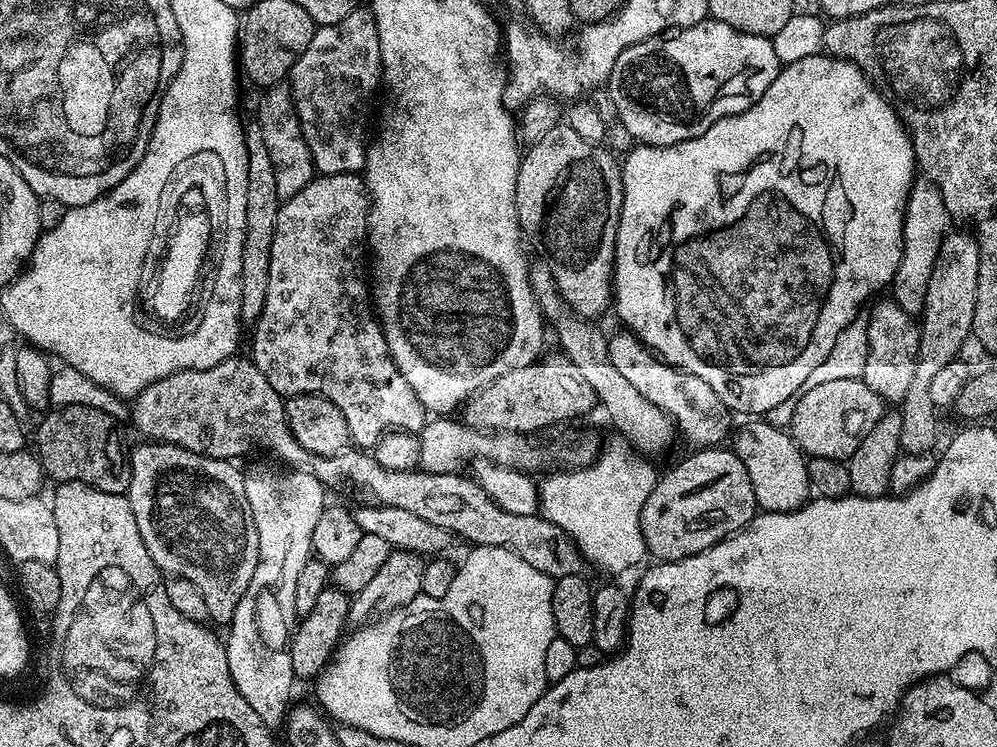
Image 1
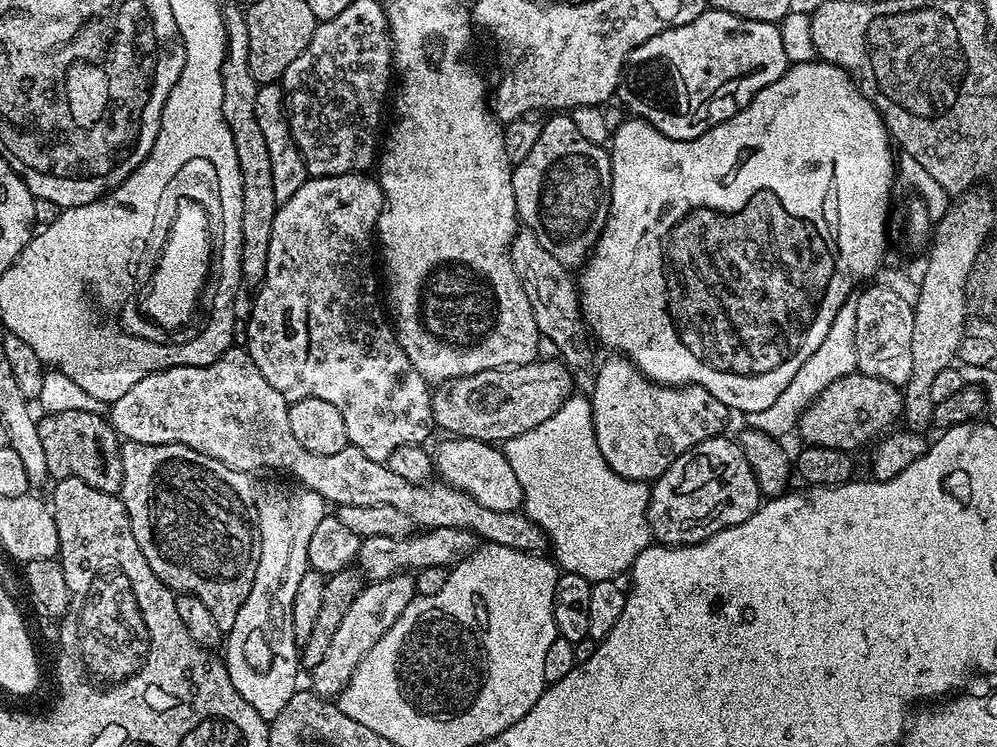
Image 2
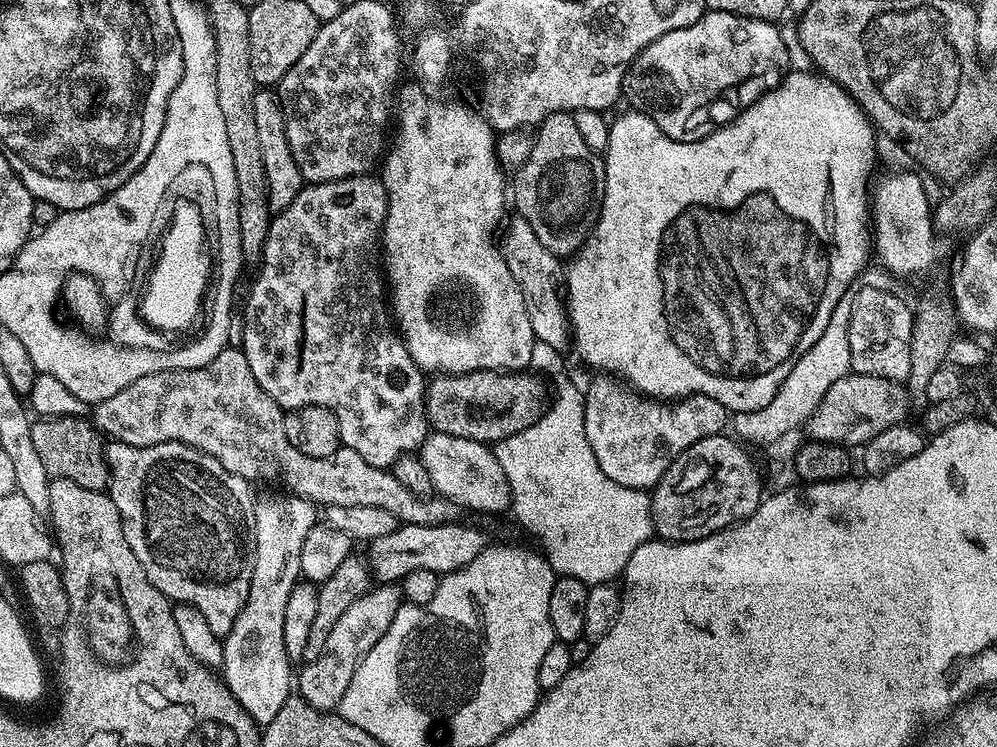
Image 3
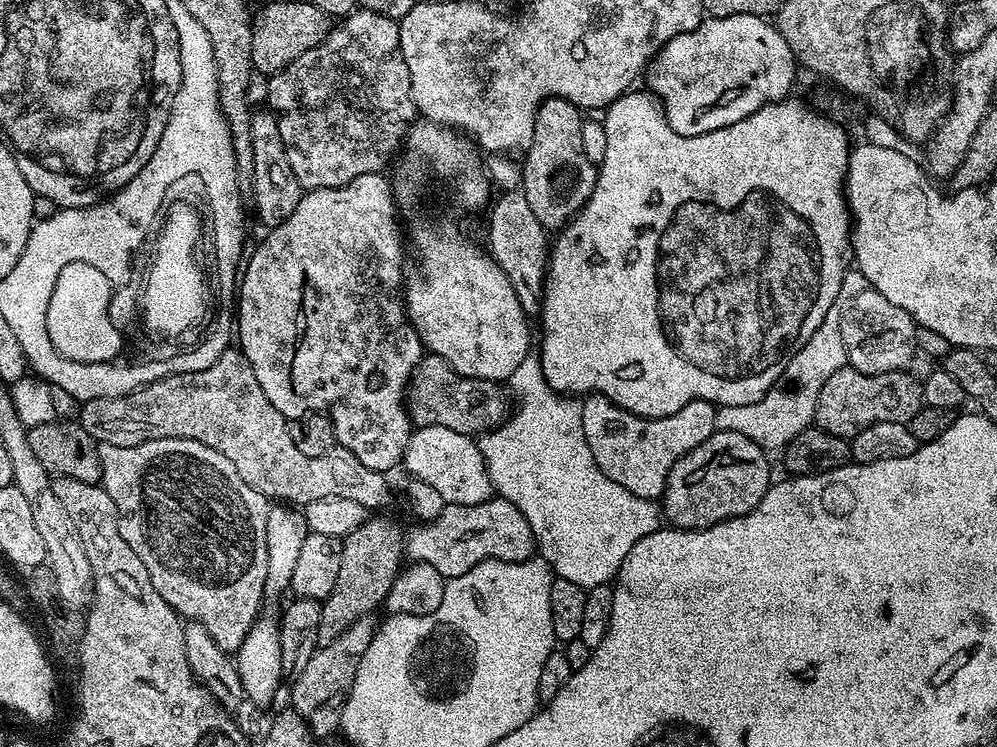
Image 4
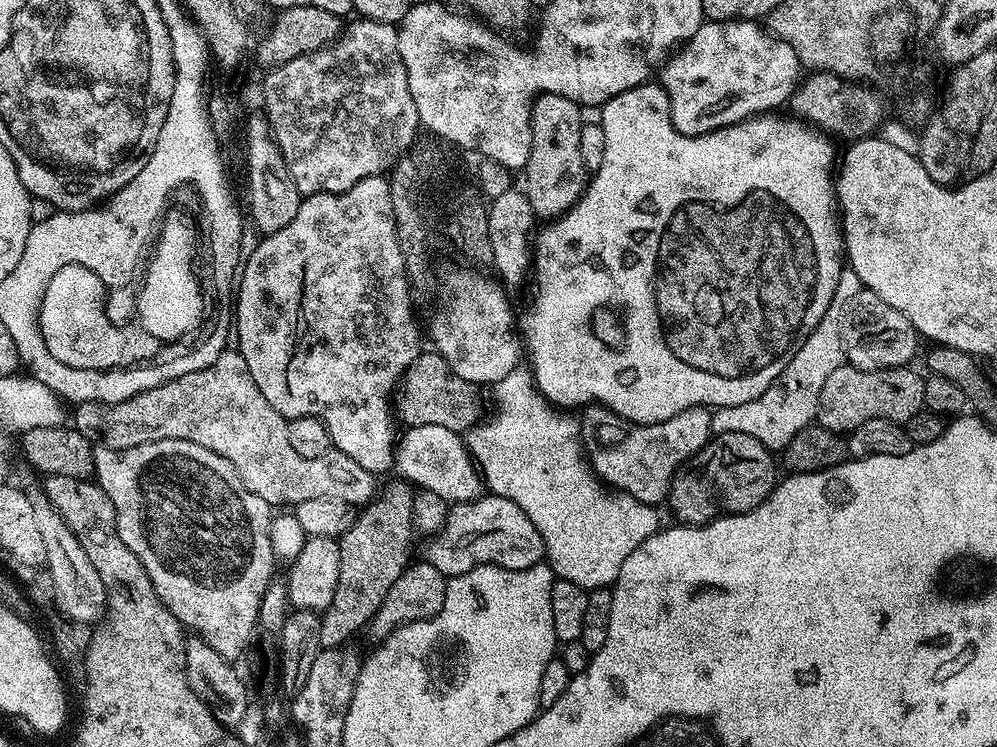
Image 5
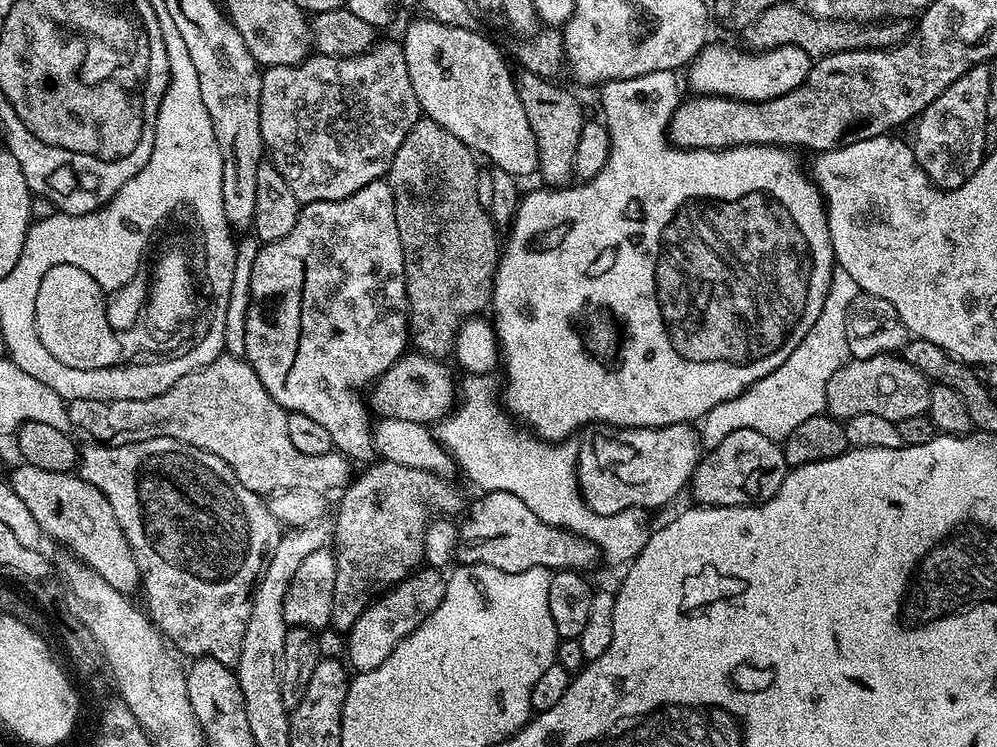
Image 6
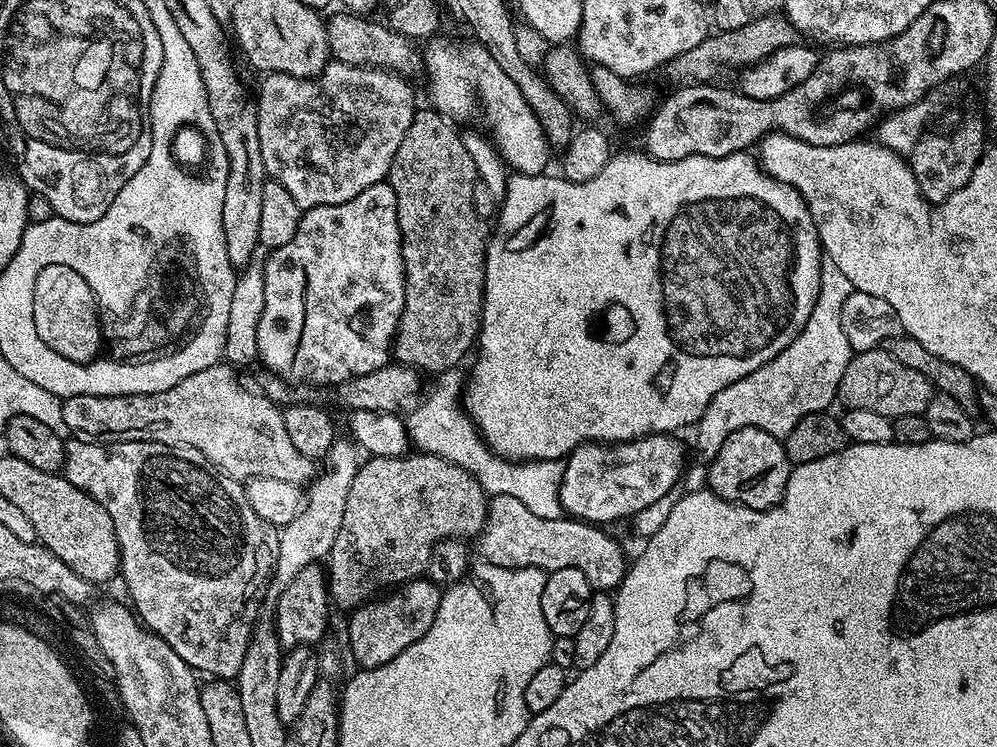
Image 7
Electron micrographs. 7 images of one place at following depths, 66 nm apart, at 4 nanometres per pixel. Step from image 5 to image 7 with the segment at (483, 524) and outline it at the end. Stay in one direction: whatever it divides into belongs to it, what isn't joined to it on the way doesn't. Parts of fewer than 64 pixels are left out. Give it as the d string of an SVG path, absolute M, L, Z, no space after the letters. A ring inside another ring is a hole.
M494 496L489 499L488 517L483 530L475 537L474 548L476 544L483 563L493 564L495 568L538 568L544 574L577 568L586 574L593 590L611 593L624 581L630 560L624 557L623 546L604 532L607 531L603 527L584 520L538 518L518 498Z

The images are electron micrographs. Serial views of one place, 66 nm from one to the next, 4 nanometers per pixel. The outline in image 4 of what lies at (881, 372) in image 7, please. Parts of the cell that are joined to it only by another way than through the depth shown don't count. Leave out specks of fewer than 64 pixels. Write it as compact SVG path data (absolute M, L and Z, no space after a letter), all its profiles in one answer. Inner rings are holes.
M854 367L839 368L822 386L822 394L818 394L815 427L826 430L830 434L838 434L845 438L856 436L866 426L874 426L874 422L902 422L907 424L918 410L925 407L920 389L921 381L911 376L911 371L883 372L882 374L866 374Z

